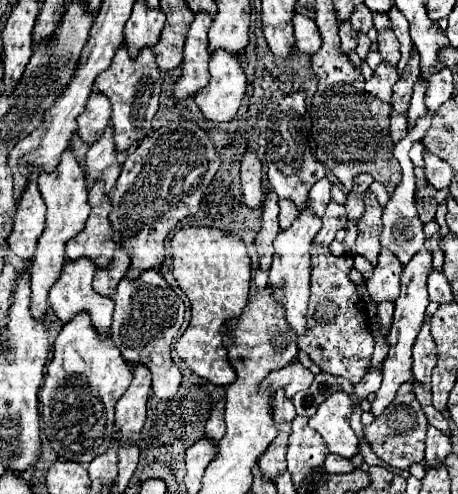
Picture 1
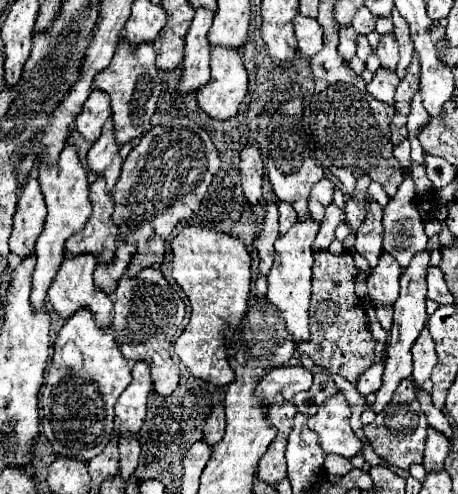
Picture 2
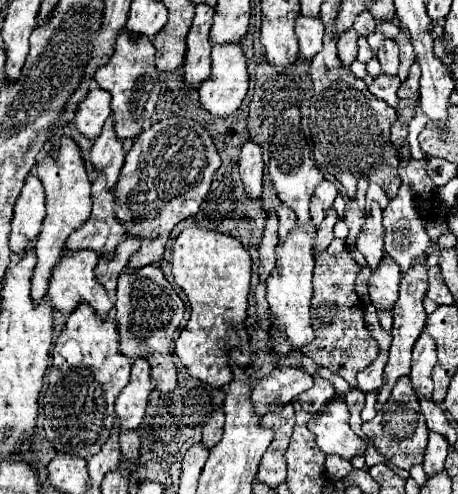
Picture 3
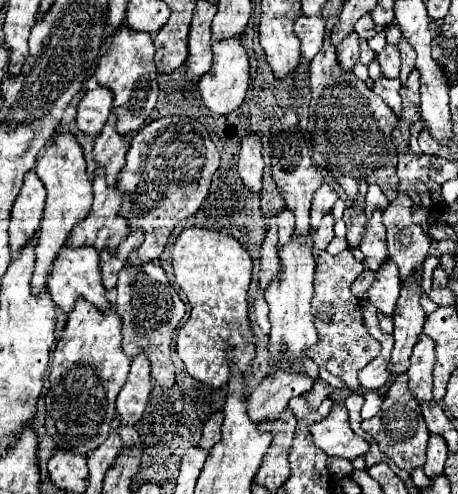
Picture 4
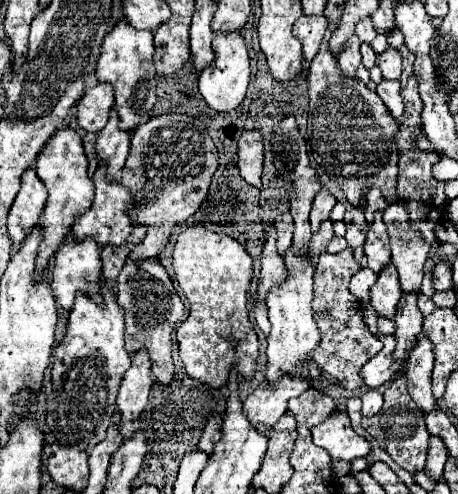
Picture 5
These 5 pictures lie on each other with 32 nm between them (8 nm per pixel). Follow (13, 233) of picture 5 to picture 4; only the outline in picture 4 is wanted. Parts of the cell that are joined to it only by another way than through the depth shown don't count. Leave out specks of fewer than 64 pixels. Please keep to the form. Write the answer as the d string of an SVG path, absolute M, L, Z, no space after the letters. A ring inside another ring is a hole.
M34 170L24 176L24 186L14 202L10 218L10 250L20 252L40 230L46 192Z

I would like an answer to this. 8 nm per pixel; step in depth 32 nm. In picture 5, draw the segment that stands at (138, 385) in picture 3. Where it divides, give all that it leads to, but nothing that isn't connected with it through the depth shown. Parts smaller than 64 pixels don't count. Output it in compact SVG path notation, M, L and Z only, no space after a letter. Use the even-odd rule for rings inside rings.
M140 350L132 356L132 366L124 376L124 384L120 386L116 406L122 414L122 420L136 420L148 404L148 394L152 388L150 374L150 358L148 352Z

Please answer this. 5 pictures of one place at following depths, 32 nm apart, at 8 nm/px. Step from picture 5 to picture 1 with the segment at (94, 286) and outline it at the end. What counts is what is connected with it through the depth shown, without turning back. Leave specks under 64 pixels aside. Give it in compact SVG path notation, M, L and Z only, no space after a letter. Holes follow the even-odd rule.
M76 260L76 264L64 264L64 272L60 276L60 280L52 286L50 294L48 294L48 302L50 308L54 310L54 314L58 316L60 322L70 322L72 316L86 312L90 314L90 322L94 326L96 332L100 332L100 336L108 336L110 334L110 324L112 324L112 312L114 312L114 302L110 298L102 298L100 294L96 294L92 290L92 276L94 276L94 268L92 264L88 264L88 260Z

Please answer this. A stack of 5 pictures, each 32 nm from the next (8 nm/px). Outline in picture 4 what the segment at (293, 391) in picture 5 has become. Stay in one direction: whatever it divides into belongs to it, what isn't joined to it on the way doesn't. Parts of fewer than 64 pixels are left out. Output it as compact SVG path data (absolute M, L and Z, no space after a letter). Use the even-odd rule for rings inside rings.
M278 368L274 376L266 376L248 396L248 412L254 422L276 418L286 410L290 398L300 396L312 388L314 380L292 368Z

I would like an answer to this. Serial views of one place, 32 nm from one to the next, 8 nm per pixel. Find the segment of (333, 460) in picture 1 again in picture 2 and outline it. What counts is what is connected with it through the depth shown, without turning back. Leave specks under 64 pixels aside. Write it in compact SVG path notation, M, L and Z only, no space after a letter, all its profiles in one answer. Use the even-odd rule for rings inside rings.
M328 454L326 456L326 462L324 462L324 470L328 474L334 474L334 476L344 476L352 470L354 466L350 464L350 460L342 458L342 456L336 456L336 454Z

